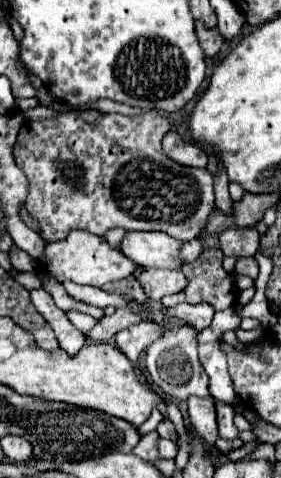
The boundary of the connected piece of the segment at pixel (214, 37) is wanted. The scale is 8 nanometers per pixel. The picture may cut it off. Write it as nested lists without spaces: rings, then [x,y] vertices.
[[[196,22],[196,32],[198,32],[198,38],[200,38],[200,44],[206,52],[206,56],[216,56],[222,48],[222,44],[226,42],[224,38],[220,38],[220,32],[216,32],[214,28],[206,28],[202,22]]]

